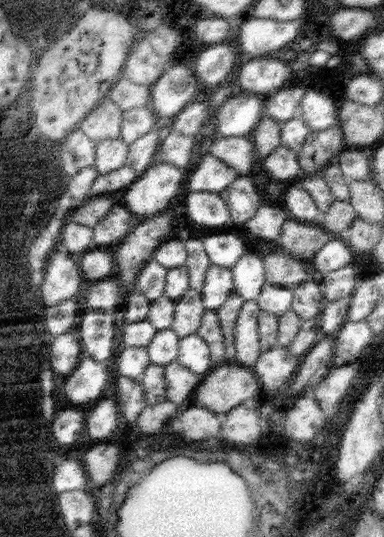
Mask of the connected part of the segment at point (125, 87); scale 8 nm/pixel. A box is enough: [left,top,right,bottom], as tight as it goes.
[107,76,151,112]

